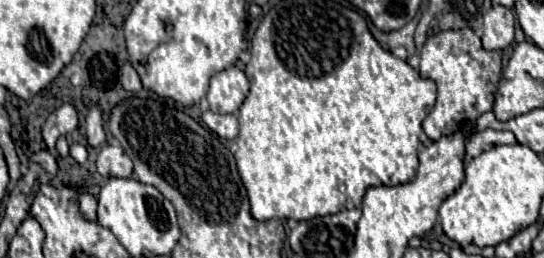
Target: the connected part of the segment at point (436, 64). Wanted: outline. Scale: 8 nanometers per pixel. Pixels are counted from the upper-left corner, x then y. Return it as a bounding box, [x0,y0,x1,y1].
[420,29,502,139]

